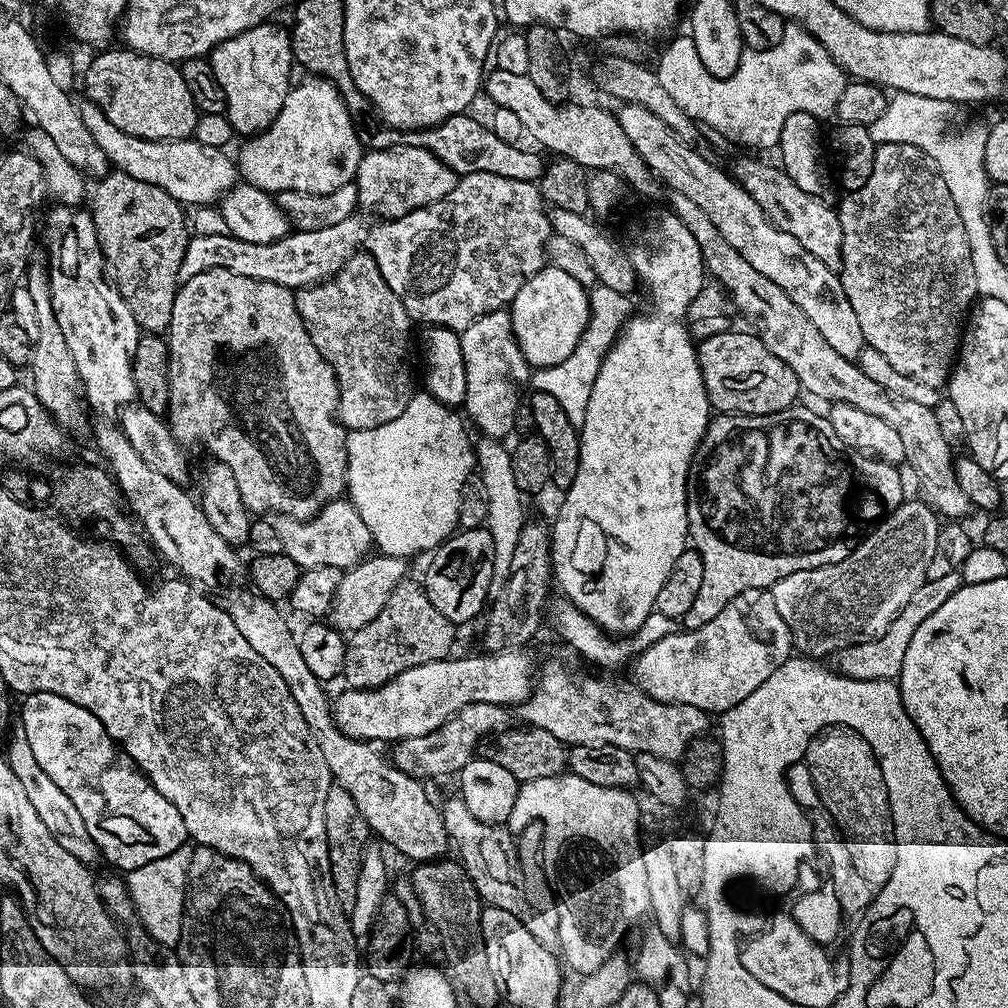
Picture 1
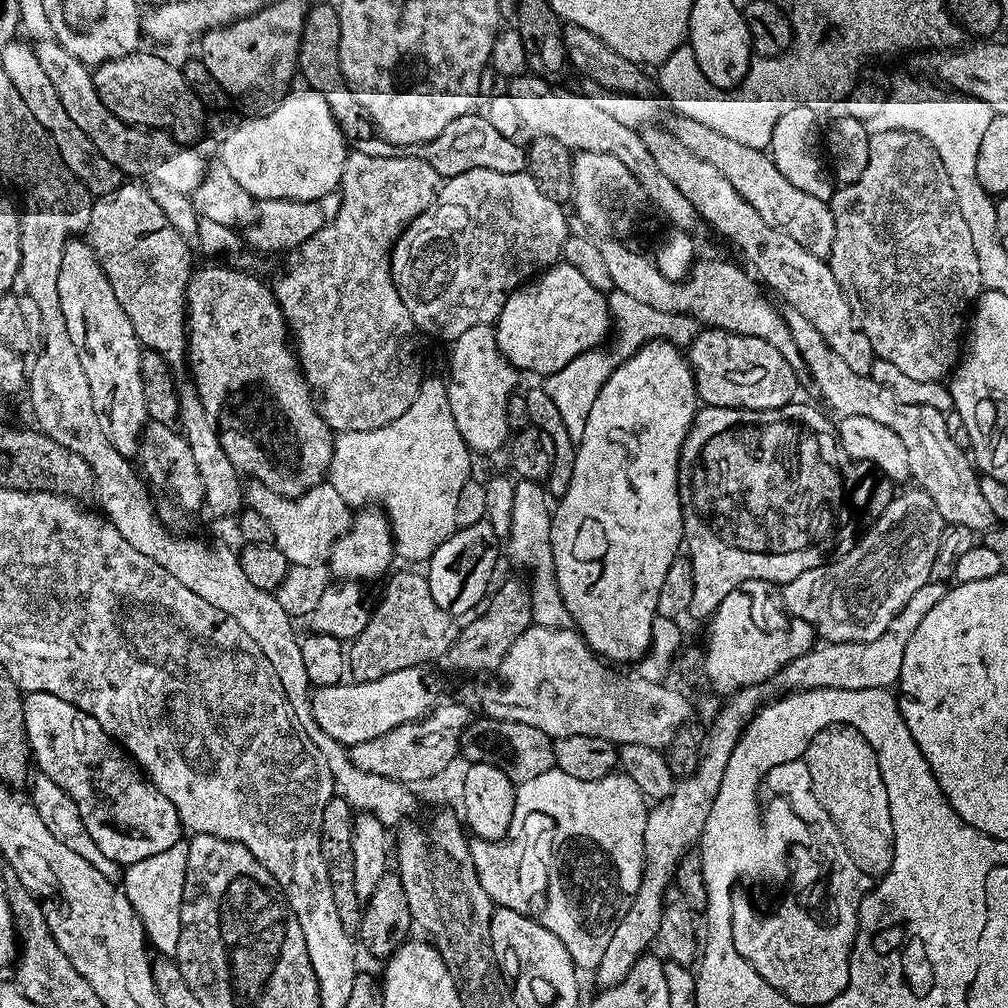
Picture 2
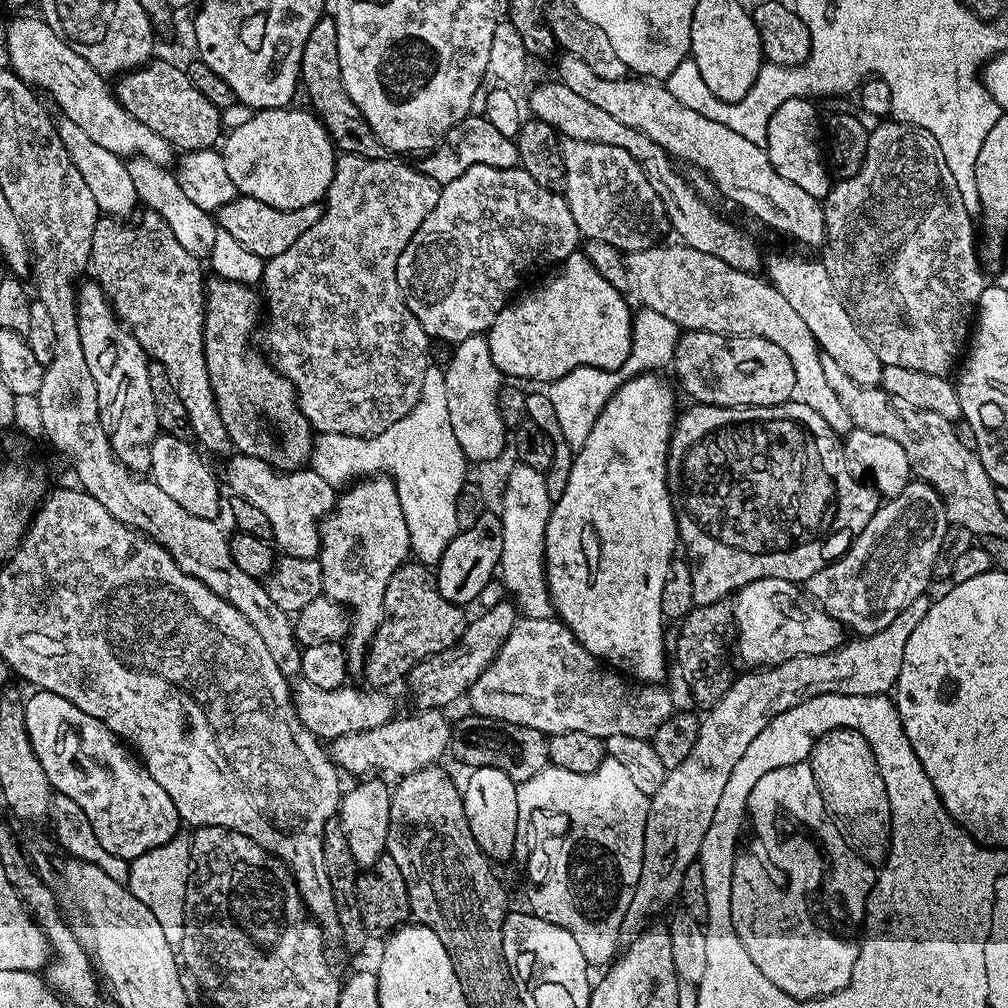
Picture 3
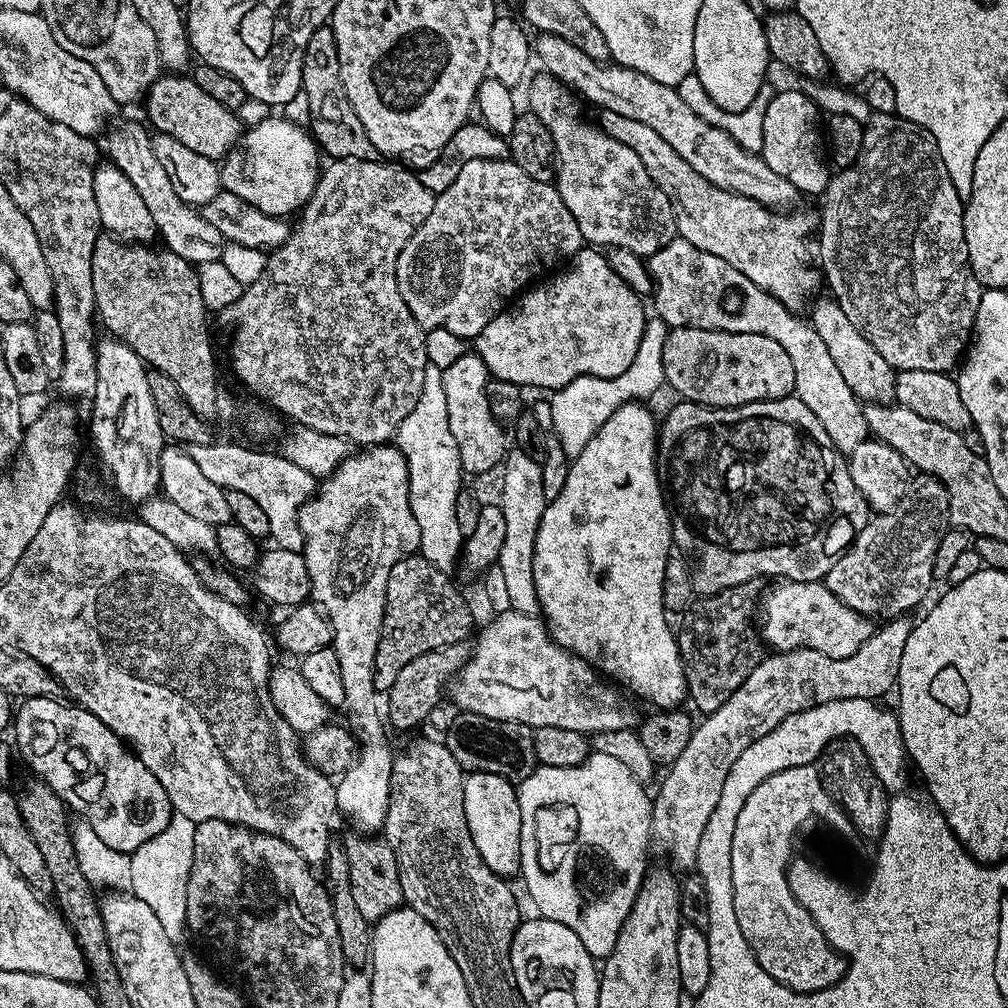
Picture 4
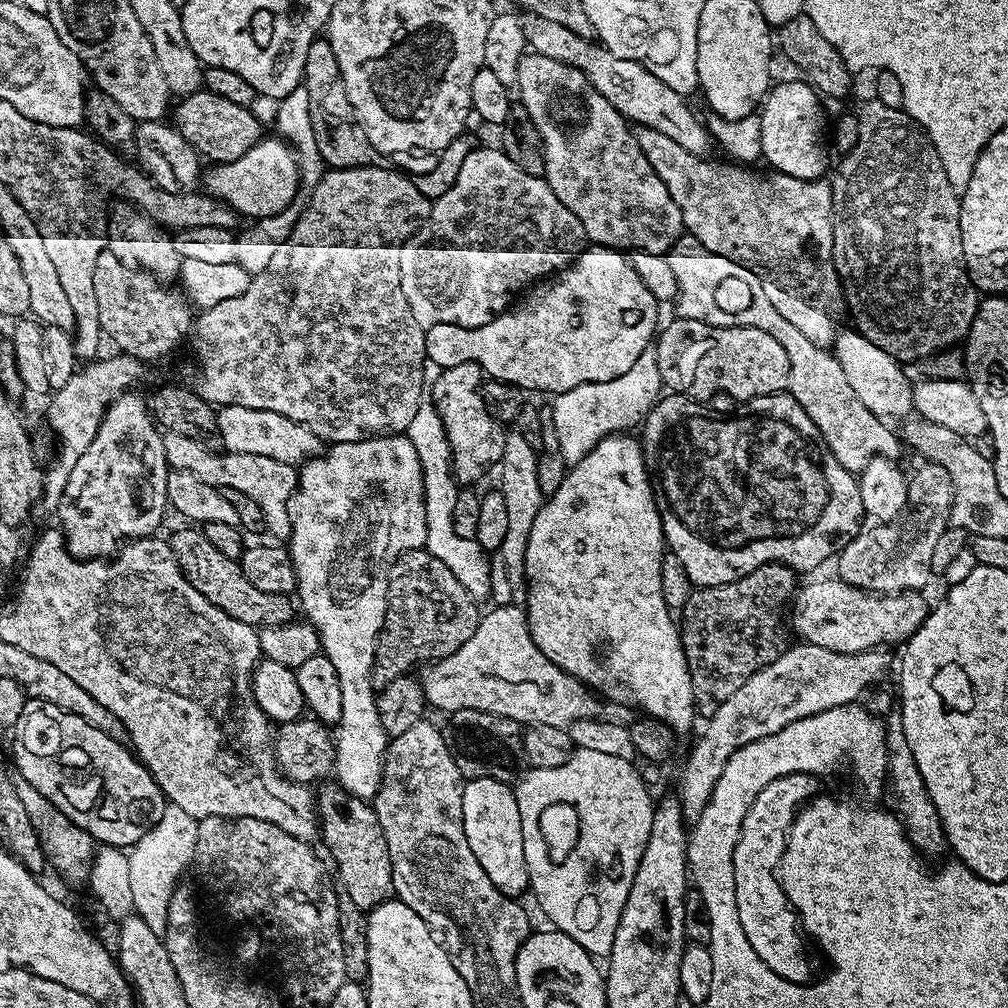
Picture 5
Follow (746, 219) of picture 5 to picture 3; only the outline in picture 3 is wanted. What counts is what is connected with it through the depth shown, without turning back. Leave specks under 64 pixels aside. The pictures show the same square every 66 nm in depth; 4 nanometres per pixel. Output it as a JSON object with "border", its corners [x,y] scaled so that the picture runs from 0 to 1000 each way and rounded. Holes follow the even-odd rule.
{"border":[[[549,81],[549,83],[536,83],[528,91],[528,111],[531,118],[542,121],[550,125],[552,130],[559,136],[566,139],[576,139],[577,141],[593,141],[601,145],[617,145],[633,165],[645,177],[645,185],[649,185],[649,189],[653,191],[653,196],[657,196],[657,204],[663,213],[663,220],[666,229],[672,230],[674,237],[683,245],[692,248],[696,252],[708,252],[708,256],[716,256],[724,264],[728,264],[737,270],[749,271],[750,266],[755,265],[756,254],[750,247],[750,242],[734,226],[729,226],[722,218],[717,218],[705,205],[703,199],[697,198],[687,186],[684,176],[678,175],[671,166],[672,160],[663,154],[663,151],[653,145],[637,129],[629,129],[629,125],[620,125],[618,121],[613,121],[613,117],[601,113],[601,109],[596,109],[594,105],[589,105],[581,101],[574,93],[569,93],[565,85]]]}

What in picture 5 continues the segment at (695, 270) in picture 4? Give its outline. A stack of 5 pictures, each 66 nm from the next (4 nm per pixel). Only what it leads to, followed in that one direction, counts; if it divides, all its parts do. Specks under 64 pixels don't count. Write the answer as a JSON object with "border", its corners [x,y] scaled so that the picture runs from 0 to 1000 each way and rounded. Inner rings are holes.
{"border":[[[683,236],[672,238],[661,251],[663,264],[671,277],[671,297],[669,305],[681,317],[695,317],[706,321],[709,325],[751,325],[760,327],[764,335],[772,335],[776,339],[776,347],[780,347],[780,355],[784,355],[784,375],[781,388],[793,403],[800,407],[804,418],[808,419],[813,429],[814,438],[825,448],[829,457],[841,468],[852,470],[859,458],[867,452],[876,452],[888,457],[895,445],[894,436],[884,429],[882,422],[872,417],[855,399],[851,399],[851,391],[843,387],[843,379],[839,379],[839,371],[835,371],[835,363],[828,352],[818,345],[813,345],[796,327],[784,323],[768,304],[764,304],[764,296],[756,288],[753,277],[747,267],[730,262],[724,256],[708,252]],[[719,276],[732,276],[744,287],[744,304],[736,312],[720,312],[712,308],[712,300],[708,300],[708,288],[712,288]]]}

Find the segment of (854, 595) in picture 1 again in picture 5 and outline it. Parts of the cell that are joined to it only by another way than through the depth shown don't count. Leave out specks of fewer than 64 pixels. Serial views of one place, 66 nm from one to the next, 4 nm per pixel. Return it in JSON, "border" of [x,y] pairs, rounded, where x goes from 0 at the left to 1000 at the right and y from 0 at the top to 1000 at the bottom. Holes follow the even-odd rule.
{"border":[[[914,459],[914,464],[909,469],[904,469],[901,478],[901,500],[893,508],[889,516],[870,519],[869,524],[854,526],[849,532],[844,533],[832,545],[829,556],[828,570],[838,578],[857,587],[870,589],[888,589],[890,587],[907,587],[916,584],[916,579],[921,575],[921,559],[927,556],[927,542],[931,538],[931,530],[935,526],[933,512],[939,509],[944,502],[944,476],[938,470],[934,460]]]}

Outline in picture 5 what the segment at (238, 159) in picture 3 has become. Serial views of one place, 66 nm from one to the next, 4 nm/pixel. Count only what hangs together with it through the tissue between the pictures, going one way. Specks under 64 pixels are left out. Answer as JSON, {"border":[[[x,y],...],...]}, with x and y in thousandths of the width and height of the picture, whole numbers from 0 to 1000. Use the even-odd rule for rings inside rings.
{"border":[[[260,137],[240,157],[227,163],[215,163],[205,168],[200,183],[211,198],[225,202],[239,215],[275,214],[291,201],[298,183],[298,169],[294,166],[294,153],[281,138]]]}

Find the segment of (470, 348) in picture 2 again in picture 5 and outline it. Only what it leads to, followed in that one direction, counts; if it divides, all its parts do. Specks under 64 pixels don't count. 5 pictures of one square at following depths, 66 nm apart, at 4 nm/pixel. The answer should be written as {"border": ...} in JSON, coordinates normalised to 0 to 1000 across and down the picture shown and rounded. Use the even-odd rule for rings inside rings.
{"border":[[[458,361],[439,367],[427,381],[427,397],[438,415],[448,447],[448,471],[453,481],[468,482],[484,463],[495,461],[499,452],[501,426],[476,394],[478,368],[473,361]]]}

